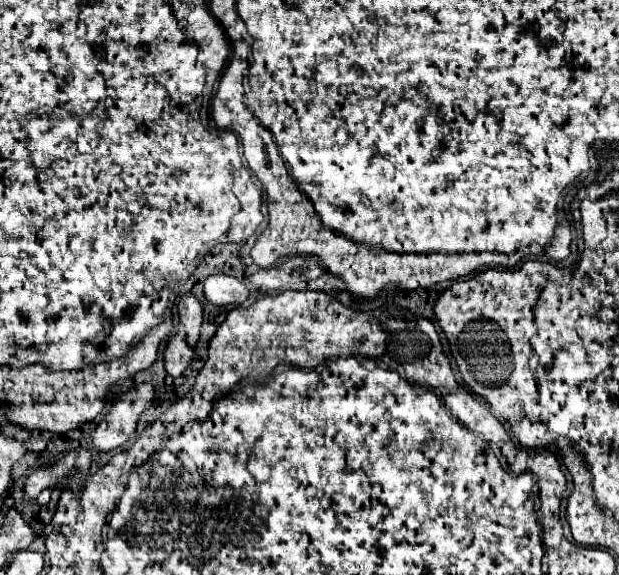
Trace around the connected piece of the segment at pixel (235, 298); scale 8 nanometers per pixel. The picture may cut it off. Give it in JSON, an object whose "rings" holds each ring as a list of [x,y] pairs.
{"rings":[[[225,274],[209,276],[203,286],[207,300],[217,306],[229,306],[229,304],[239,306],[247,302],[247,298],[251,296],[251,290],[247,290],[235,276],[225,276]]]}

